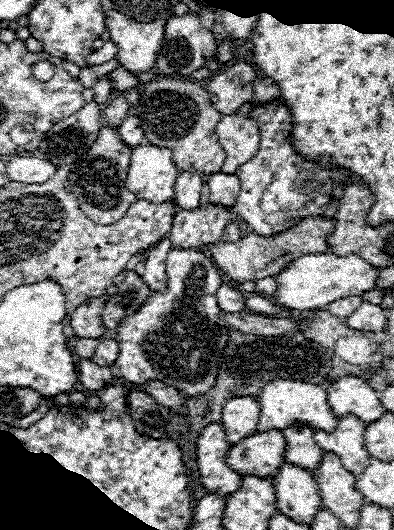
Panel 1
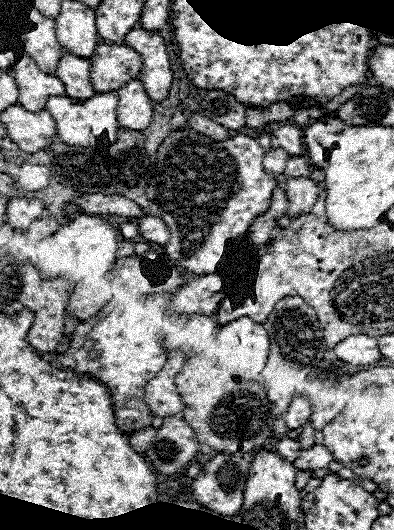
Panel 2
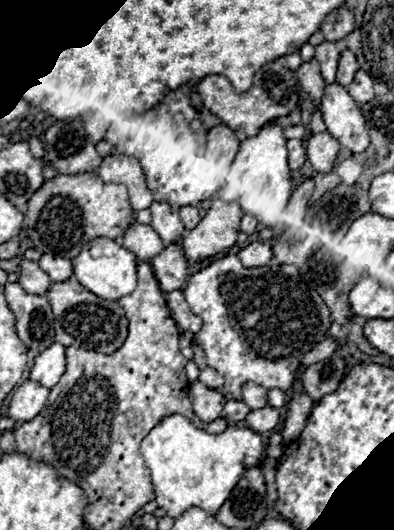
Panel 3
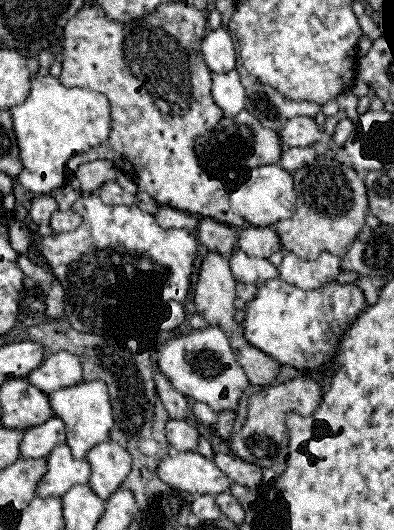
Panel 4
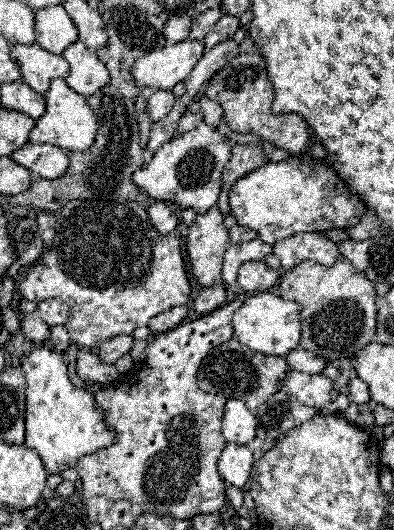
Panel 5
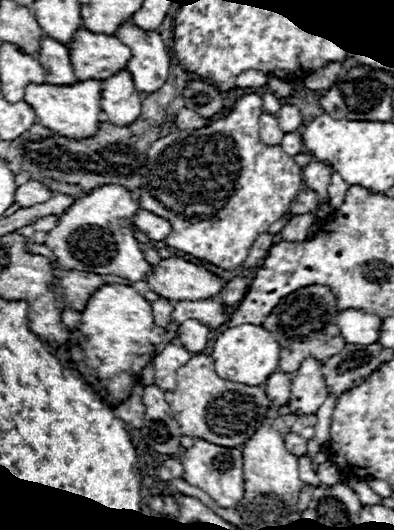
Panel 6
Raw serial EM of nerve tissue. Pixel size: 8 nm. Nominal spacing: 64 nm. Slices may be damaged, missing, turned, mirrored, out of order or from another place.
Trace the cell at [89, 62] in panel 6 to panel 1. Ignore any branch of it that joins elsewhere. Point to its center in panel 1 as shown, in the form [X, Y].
[259, 455]

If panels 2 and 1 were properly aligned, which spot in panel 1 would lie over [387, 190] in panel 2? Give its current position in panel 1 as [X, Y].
[0, 324]

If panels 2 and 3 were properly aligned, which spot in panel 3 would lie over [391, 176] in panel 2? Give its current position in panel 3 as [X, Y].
[175, 486]

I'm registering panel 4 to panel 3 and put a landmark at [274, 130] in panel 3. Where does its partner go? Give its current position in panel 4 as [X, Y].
[237, 416]

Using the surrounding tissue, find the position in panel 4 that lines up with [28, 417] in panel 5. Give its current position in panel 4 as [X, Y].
[19, 134]

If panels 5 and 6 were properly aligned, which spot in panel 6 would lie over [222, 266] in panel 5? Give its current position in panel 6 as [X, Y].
[195, 302]

